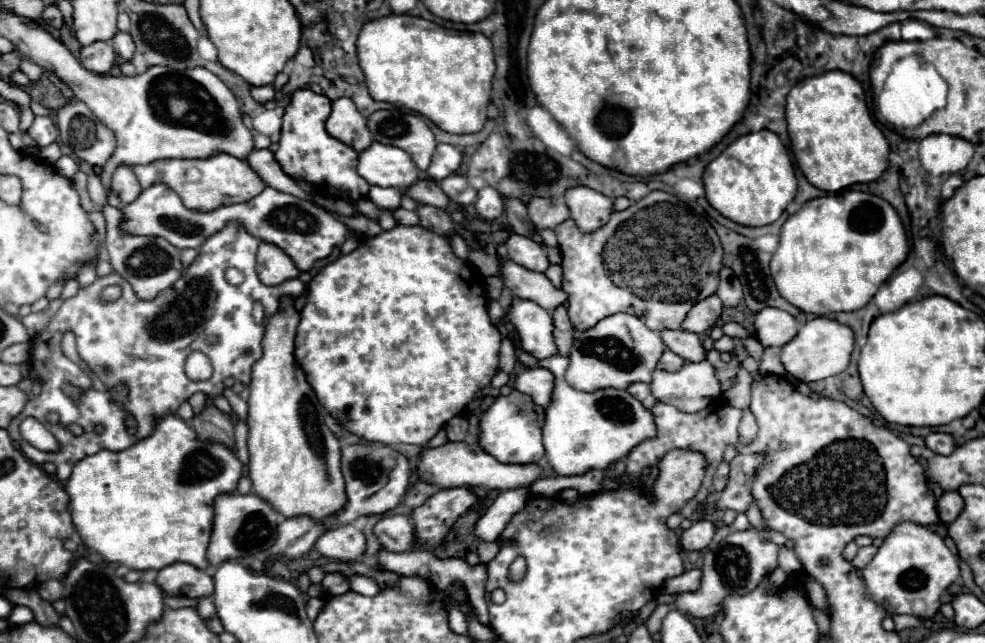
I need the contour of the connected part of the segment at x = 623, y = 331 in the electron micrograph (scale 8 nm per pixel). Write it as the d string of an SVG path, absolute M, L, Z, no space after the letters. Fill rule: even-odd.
M612 314L600 320L592 330L576 332L576 346L572 346L566 382L576 390L594 392L600 388L624 390L632 382L652 382L652 372L666 346L660 332L654 332L630 314Z

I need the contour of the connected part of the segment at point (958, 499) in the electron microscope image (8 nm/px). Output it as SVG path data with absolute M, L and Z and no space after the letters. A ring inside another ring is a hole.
M952 492L952 494L942 494L942 498L938 500L938 514L940 514L940 520L950 524L954 522L964 510L964 500L958 492Z

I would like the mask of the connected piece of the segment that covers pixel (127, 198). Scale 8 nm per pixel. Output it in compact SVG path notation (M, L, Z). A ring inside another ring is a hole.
M118 166L116 168L116 172L112 176L112 192L120 198L120 202L124 206L132 204L140 196L142 188L140 188L130 166Z

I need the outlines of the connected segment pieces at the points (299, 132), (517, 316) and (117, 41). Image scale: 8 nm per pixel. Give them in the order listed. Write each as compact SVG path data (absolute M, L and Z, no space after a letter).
M310 88L296 90L282 116L282 136L274 156L290 178L304 180L330 196L342 198L350 204L358 204L362 198L368 196L370 184L356 172L358 152L326 132L324 124L330 116L330 110L332 102L324 94L316 94Z
M514 300L510 306L510 322L516 326L522 348L536 360L546 360L558 354L554 342L554 318L548 310L536 306L534 302Z
M118 32L112 38L112 46L116 50L118 64L124 64L124 62L132 60L132 56L134 56L134 42L132 42L132 38L130 38L128 32Z

